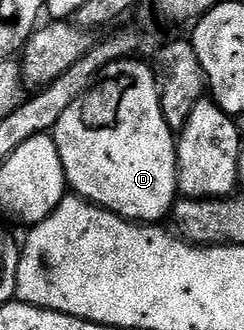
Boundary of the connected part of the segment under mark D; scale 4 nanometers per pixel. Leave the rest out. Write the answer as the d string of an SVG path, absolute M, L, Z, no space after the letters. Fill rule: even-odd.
M130 58L117 60L113 64L107 65L103 73L104 78L98 79L93 87L88 88L79 98L75 98L75 102L71 102L71 106L67 106L67 110L63 110L59 122L51 130L51 138L59 150L59 158L63 162L66 185L81 199L89 201L90 204L97 204L101 208L106 208L107 211L113 212L117 216L122 216L124 220L161 222L164 216L166 219L172 213L173 205L179 196L177 187L177 141L174 129L170 128L168 122L163 118L154 69L150 65L148 68L147 65L140 64L139 61L140 59Z

